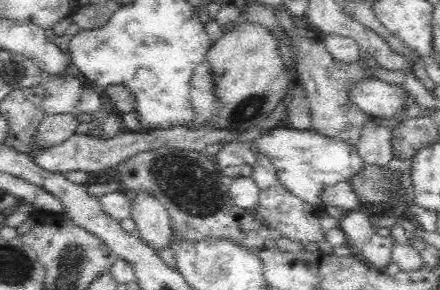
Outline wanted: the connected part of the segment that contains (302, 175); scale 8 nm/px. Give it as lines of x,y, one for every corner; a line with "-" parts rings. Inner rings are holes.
275,128
254,141
256,155
264,153
272,159
279,182
293,196
320,210
325,209
321,193
331,185
351,182
366,167
355,146
342,140
324,137
312,130

